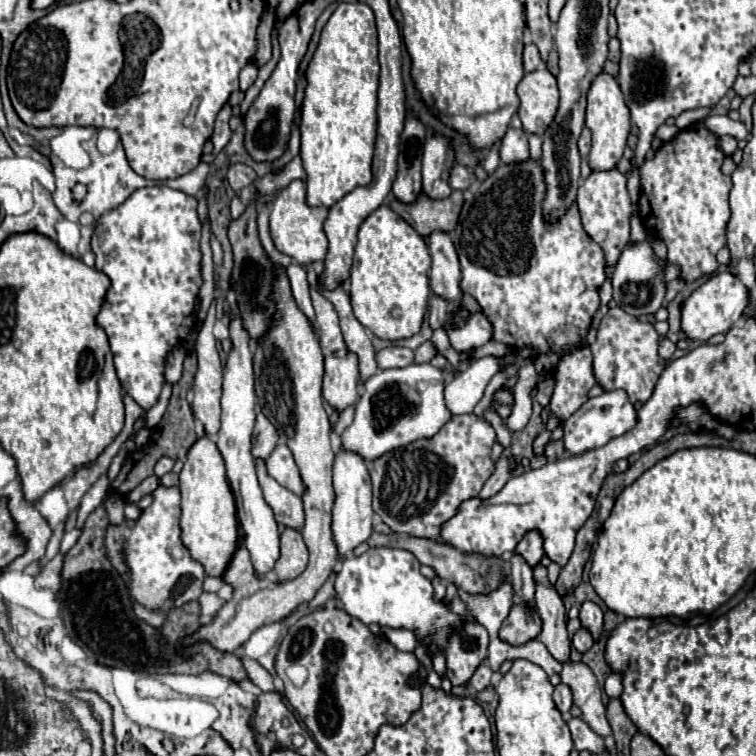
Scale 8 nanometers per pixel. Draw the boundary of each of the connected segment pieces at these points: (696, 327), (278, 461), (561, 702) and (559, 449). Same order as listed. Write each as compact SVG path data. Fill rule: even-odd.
M728 270L712 274L704 284L700 284L684 304L682 310L682 330L688 338L706 342L714 334L726 334L740 318L748 306L748 288Z
M284 444L274 448L270 458L266 460L266 466L268 466L268 474L272 478L276 478L290 492L294 492L298 496L302 496L306 492L306 486L304 486L304 482L300 478L300 472L298 472L298 466L294 462L294 456L290 454L290 450Z
M558 684L554 688L554 702L556 702L556 708L566 716L570 712L570 706L572 706L572 694L570 694L570 688L566 684Z
M550 440L548 444L546 444L546 448L544 448L544 456L546 456L546 460L558 460L560 456L564 454L564 446L562 446L562 440Z

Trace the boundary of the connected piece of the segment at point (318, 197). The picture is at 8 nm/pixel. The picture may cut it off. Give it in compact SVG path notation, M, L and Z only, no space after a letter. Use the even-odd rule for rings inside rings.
M338 2L338 8L322 28L320 42L306 70L306 90L300 120L300 158L308 174L308 204L330 208L356 186L372 180L372 154L376 142L376 92L378 92L378 40L372 10L362 2Z

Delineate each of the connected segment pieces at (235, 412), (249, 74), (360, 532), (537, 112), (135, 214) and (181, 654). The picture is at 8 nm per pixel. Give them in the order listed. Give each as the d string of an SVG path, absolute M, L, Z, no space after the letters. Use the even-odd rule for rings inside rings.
M232 314L230 322L230 340L234 344L232 352L228 354L226 370L224 370L224 394L222 394L222 428L216 438L216 446L226 462L226 474L230 488L236 496L236 508L238 508L238 520L242 530L246 532L244 546L250 550L254 570L264 576L266 572L272 572L274 562L280 556L280 538L274 514L270 506L266 506L266 500L262 498L260 484L256 480L254 470L254 458L252 458L252 428L256 420L256 394L254 394L254 378L252 378L252 354L250 354L250 338L248 332L242 328L242 322L236 314Z
M248 62L248 64L240 70L240 90L246 92L246 90L254 84L256 76L258 76L258 68L256 68L252 62Z
M338 450L334 456L334 492L336 502L332 508L332 532L334 542L338 546L340 556L344 556L348 550L354 550L358 544L366 542L372 534L372 486L370 486L370 474L366 468L366 460L360 454L354 454L350 450Z
M546 68L528 72L518 84L518 96L520 96L518 114L524 130L528 134L532 132L542 136L558 110L556 78Z
M152 186L152 188L140 188L136 190L124 204L120 204L118 208L106 212L100 220L98 220L98 226L96 226L96 232L92 236L92 250L96 254L96 270L104 272L110 280L112 280L112 286L106 294L106 302L98 314L98 324L106 330L108 334L108 340L110 340L110 348L112 348L112 354L114 354L114 366L116 366L116 372L118 372L118 378L120 378L120 384L122 388L126 390L126 394L130 394L144 410L150 410L156 402L158 402L158 396L160 396L160 390L164 386L164 364L166 364L166 356L168 352L178 346L190 332L192 324L194 324L194 312L196 312L196 300L198 300L198 290L202 286L202 252L200 252L200 220L198 220L198 214L196 214L196 198L180 192L180 190L172 190L168 186Z
M102 504L98 506L98 510L94 510L94 514L88 516L80 540L64 558L60 604L62 614L66 618L64 624L70 630L70 638L78 646L82 646L84 652L92 648L94 658L104 666L120 668L122 662L130 670L142 670L148 674L200 674L204 670L212 670L234 682L246 678L244 666L236 654L220 652L208 642L194 642L190 646L182 644L186 636L192 636L200 628L200 602L194 600L186 606L170 610L160 628L152 628L148 622L136 618L128 588L122 582L120 572L116 572L116 568L106 556L106 528L108 514ZM126 638L134 638L134 642L126 642ZM126 658L130 658L130 662L126 662Z

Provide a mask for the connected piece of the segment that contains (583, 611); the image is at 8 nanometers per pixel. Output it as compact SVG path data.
M584 602L580 606L580 620L582 620L582 626L592 632L594 640L598 640L598 636L602 632L602 610L600 610L600 606L594 602Z

